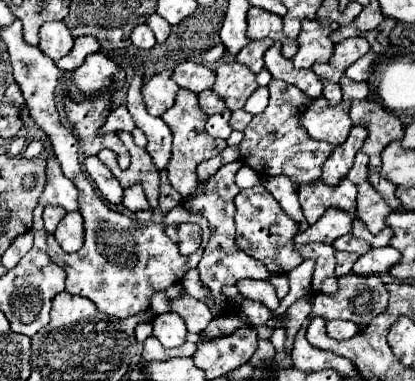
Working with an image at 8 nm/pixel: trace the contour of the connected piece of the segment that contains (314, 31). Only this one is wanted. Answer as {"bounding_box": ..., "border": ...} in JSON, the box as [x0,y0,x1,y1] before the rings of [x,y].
{"bounding_box":[292,20,338,68],"border":[[[302,20],[302,30],[296,38],[298,52],[292,58],[296,68],[310,68],[314,62],[328,62],[332,56],[334,44],[328,38],[338,24],[332,22],[330,26],[322,26],[318,20]]]}

